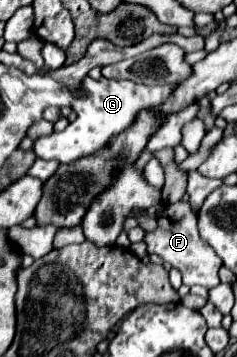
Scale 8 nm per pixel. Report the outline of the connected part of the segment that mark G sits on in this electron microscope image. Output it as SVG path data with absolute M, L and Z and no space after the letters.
M85 77L81 87L85 95L77 97L72 105L72 110L77 114L75 121L69 123L61 133L51 133L35 141L35 153L41 159L57 159L61 163L73 163L77 159L103 151L115 135L123 133L137 121L139 111L155 109L167 103L167 99L177 89L177 83L149 87L149 85L135 83L135 81L115 81L115 79L105 79L105 77L95 81L91 77Z

